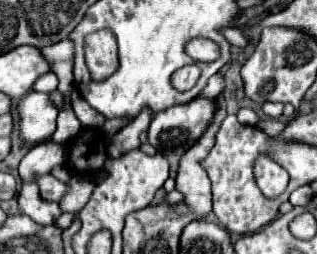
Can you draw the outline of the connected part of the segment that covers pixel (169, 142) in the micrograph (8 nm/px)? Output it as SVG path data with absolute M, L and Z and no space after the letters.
M196 97L188 103L174 105L174 107L166 109L166 111L160 111L152 117L152 123L150 123L150 129L148 129L148 143L164 155L166 153L184 155L206 133L214 115L216 115L216 101L214 99Z

